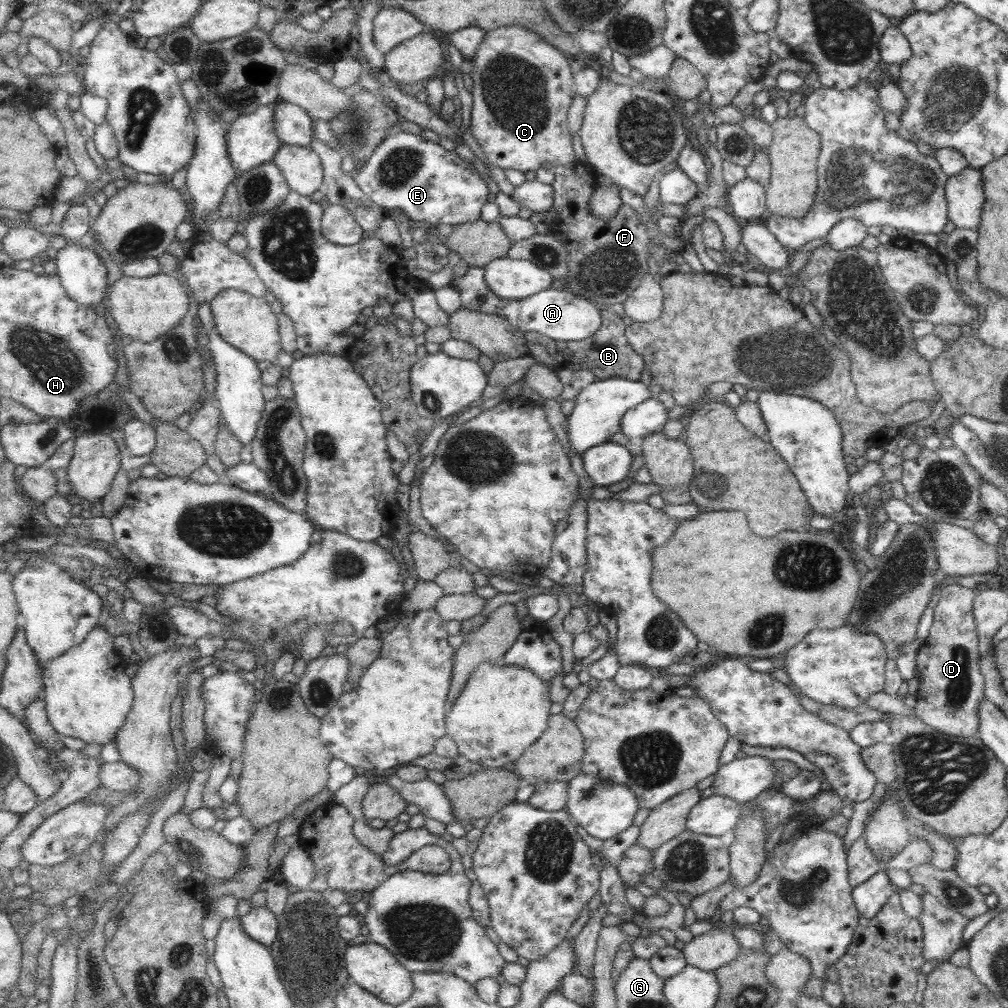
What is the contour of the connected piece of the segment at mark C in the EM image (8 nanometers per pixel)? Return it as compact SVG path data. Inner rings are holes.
M509 25L490 30L485 36L483 43L478 48L478 52L472 61L473 69L471 77L474 82L472 85L472 111L471 111L471 126L472 134L476 138L476 142L486 155L486 160L490 166L498 166L501 169L515 168L523 172L536 172L545 166L545 164L565 165L576 162L575 150L573 150L573 134L569 128L568 112L572 108L573 100L577 96L576 89L576 74L572 70L573 58L558 49L556 45L551 44L541 33L531 31L531 29L521 25Z

